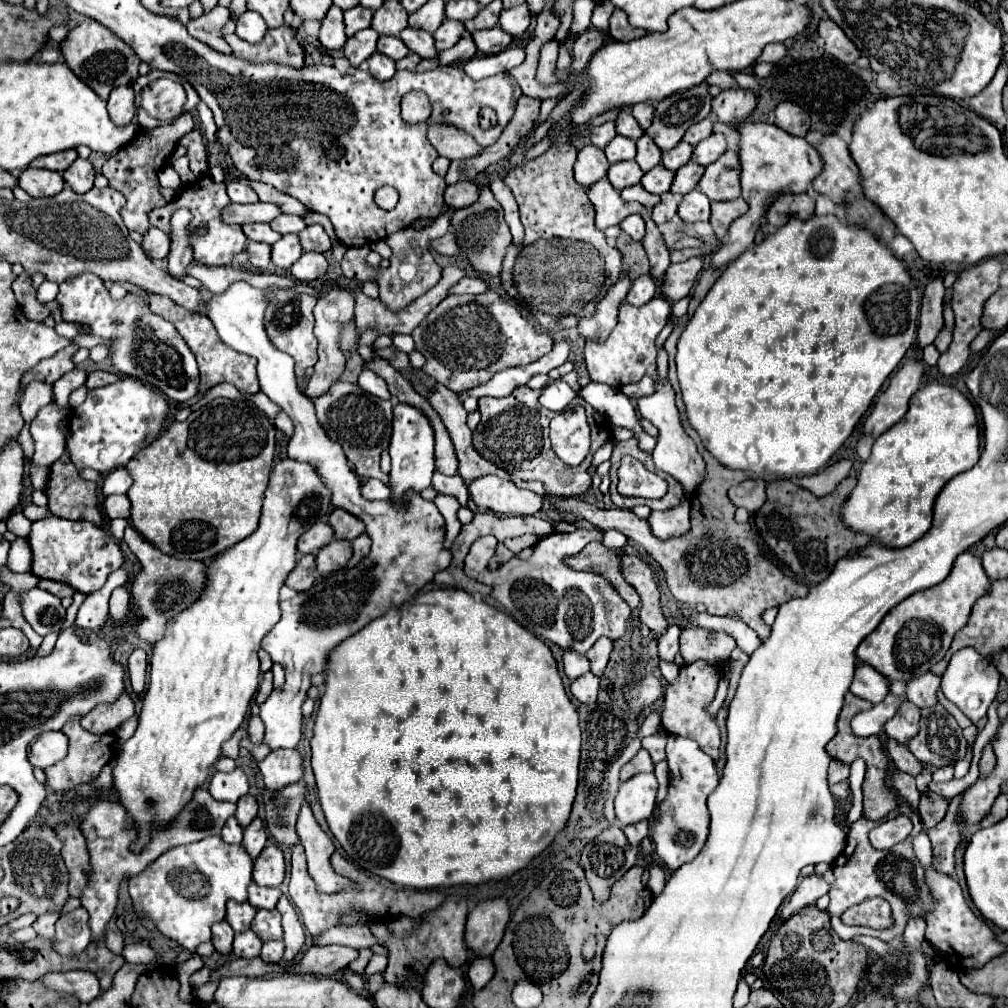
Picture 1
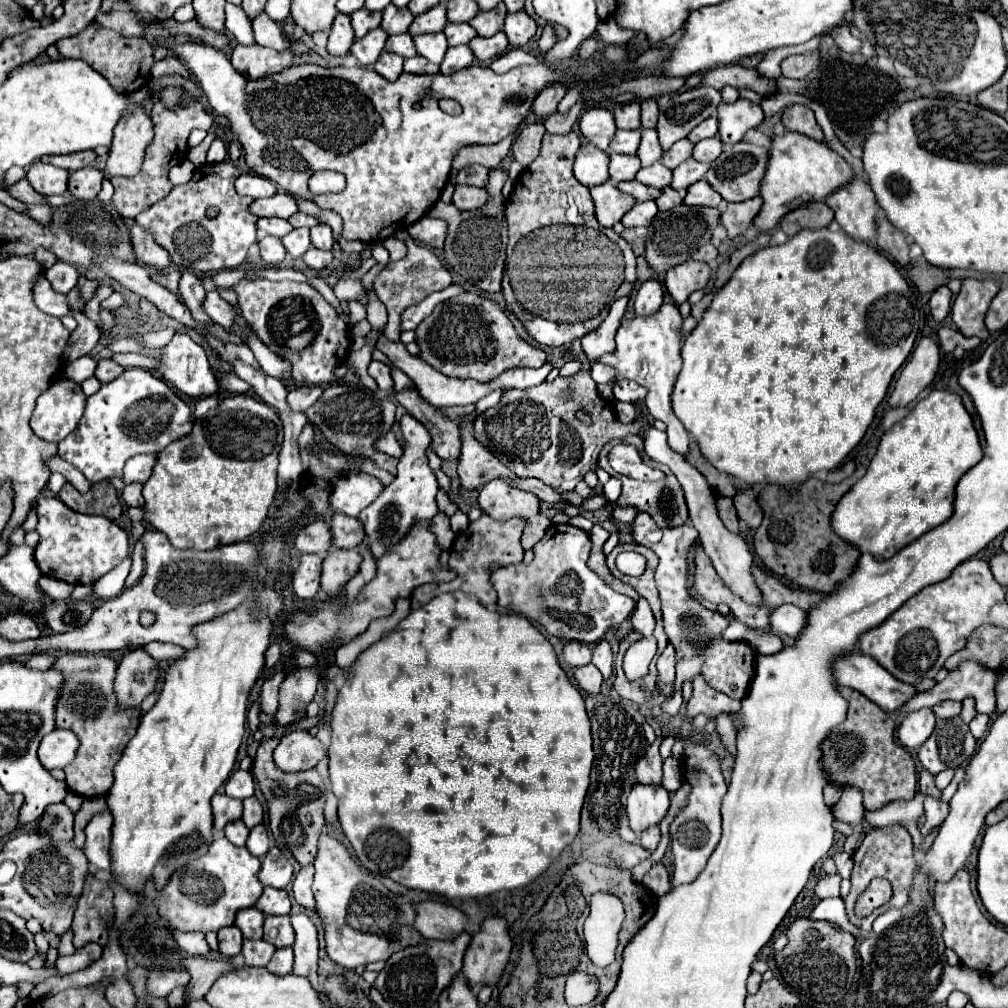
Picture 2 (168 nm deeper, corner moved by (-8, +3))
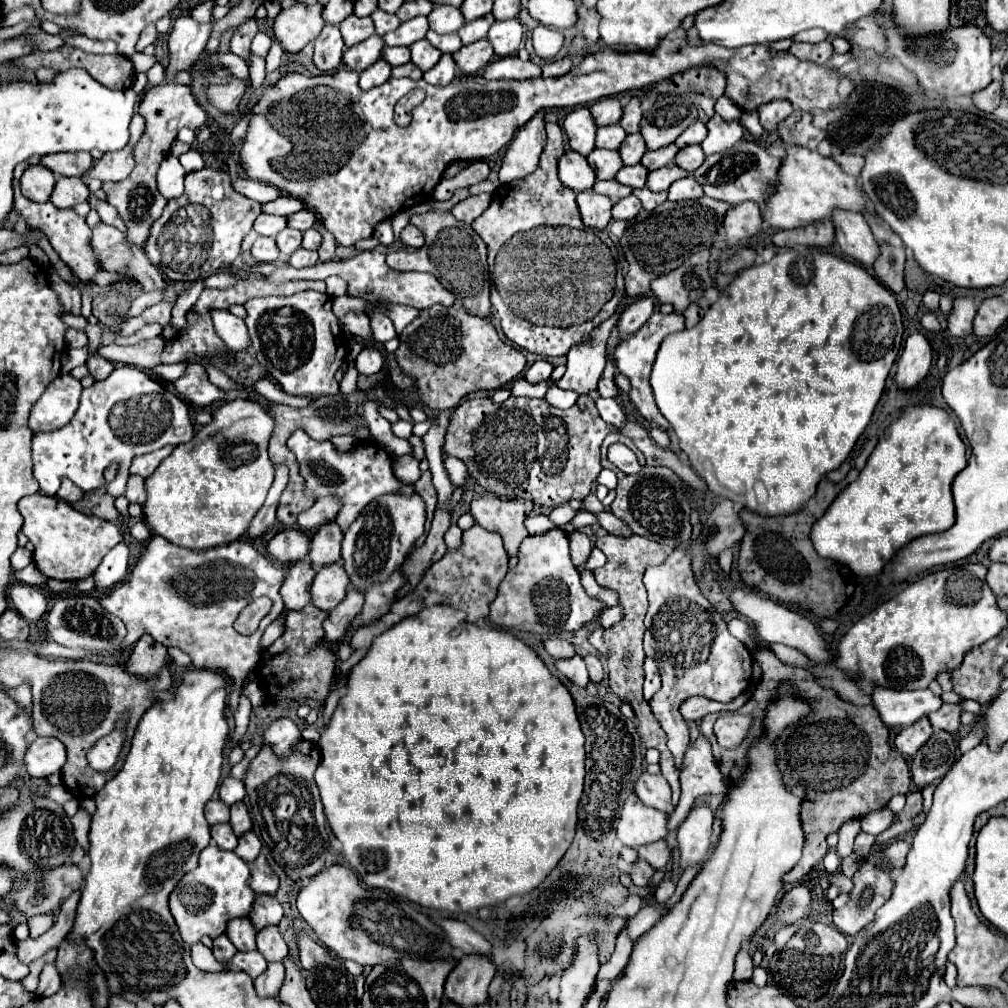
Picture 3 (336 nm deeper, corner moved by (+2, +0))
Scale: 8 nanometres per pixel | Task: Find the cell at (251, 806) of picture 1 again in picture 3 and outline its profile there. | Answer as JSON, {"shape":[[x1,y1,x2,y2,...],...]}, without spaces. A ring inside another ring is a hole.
{"shape":[[237,801,237,803,231,805,231,819,229,819,229,823,231,823,233,831,237,833,237,837,251,829,251,817,249,817,249,811,247,811,243,801]]}

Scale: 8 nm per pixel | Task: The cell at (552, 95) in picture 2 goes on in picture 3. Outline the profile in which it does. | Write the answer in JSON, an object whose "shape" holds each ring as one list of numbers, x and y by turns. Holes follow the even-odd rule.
{"shape":[[537,113,523,125,517,137,509,143,499,171,499,181,511,183,513,179,521,179,531,171,535,171,543,147,545,147,545,119,543,113]]}

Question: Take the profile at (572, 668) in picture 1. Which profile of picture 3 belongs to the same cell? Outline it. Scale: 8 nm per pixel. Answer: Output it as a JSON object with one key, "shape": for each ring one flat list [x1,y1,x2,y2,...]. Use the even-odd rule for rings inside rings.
{"shape":[[547,639,545,649,553,659,569,659,569,657,577,655,575,647,569,641,563,641,563,639]]}

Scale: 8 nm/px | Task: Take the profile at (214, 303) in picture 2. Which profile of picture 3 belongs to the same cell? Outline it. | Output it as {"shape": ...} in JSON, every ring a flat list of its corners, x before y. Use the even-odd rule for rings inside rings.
{"shape":[[211,311,211,319,213,319,213,327,215,333,225,341,225,345,231,351,241,351,245,347,249,347,249,333,247,327,243,323,243,319,231,315,229,311]]}

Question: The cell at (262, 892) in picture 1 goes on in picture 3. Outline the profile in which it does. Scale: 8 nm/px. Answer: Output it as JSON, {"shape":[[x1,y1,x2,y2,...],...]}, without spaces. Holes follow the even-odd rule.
{"shape":[[257,895,249,919,253,921,255,929,263,929,267,925,277,925,283,917,283,907,273,895]]}

